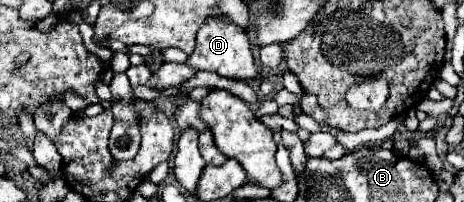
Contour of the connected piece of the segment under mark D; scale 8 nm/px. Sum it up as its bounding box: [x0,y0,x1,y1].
[187,16,257,80]

